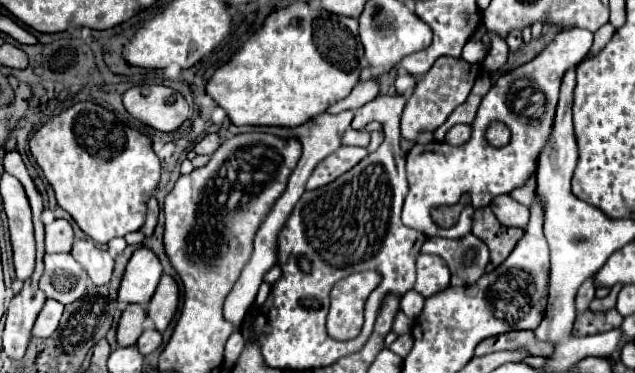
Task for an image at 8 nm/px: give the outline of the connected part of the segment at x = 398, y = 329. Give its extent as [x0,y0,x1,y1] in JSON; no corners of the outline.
[391,310,413,336]

